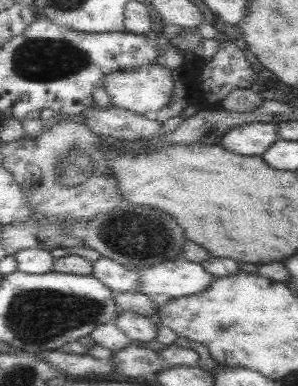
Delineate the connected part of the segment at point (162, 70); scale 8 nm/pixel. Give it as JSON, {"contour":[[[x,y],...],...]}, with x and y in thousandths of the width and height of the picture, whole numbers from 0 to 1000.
{"contour":[[[507,158],[436,179],[356,187],[342,197],[342,220],[379,275],[419,280],[466,301],[520,301],[574,259],[570,238],[584,220],[577,184],[534,158]]]}

